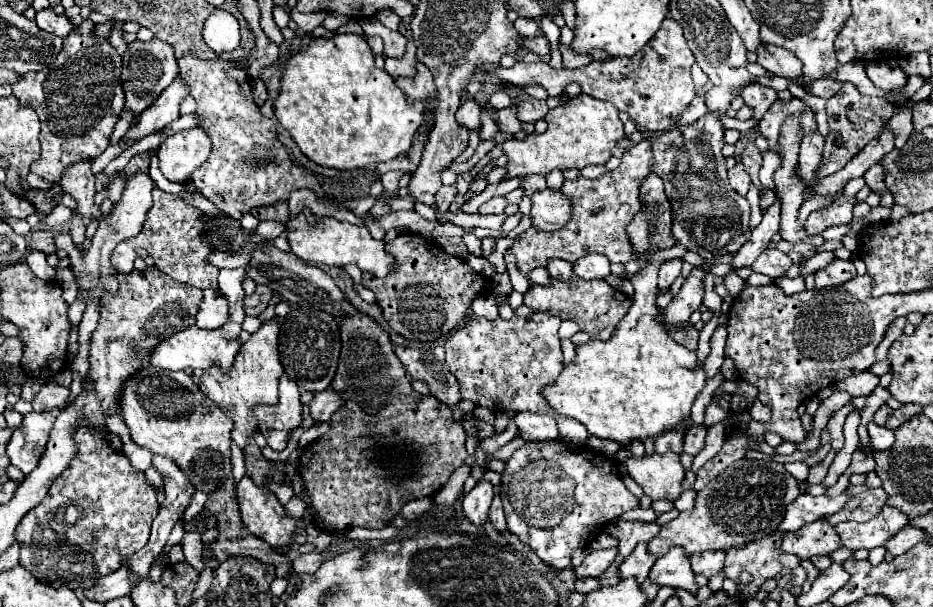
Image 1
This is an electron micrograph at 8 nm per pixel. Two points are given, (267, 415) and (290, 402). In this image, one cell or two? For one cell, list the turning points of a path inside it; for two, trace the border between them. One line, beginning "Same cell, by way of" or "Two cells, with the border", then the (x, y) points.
Same cell, by way of (282, 416)

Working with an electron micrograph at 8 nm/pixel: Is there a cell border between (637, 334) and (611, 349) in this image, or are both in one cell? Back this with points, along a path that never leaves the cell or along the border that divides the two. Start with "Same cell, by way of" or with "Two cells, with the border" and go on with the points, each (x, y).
Same cell, by way of (624, 337)

